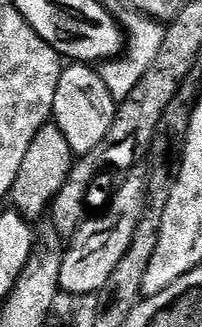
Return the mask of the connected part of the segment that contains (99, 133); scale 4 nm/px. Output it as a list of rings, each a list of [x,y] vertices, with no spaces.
[[[74,62],[61,71],[52,118],[54,124],[66,136],[73,155],[82,157],[92,152],[104,140],[116,118],[117,109],[118,104],[103,82],[101,73],[91,65]]]

